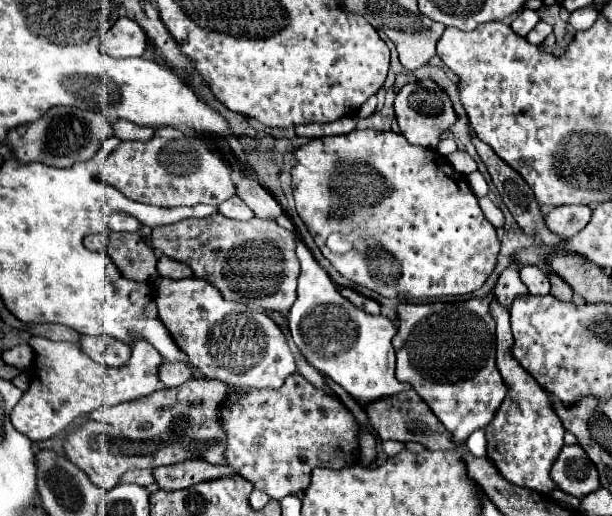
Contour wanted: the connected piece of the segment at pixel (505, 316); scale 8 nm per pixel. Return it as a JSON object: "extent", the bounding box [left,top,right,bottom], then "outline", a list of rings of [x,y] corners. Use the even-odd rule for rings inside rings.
{"extent":[485,297,565,495],"outline":[[[493,297],[491,315],[497,323],[497,369],[507,385],[507,395],[497,409],[493,421],[485,427],[487,437],[487,457],[493,461],[497,471],[519,487],[529,487],[537,493],[549,495],[557,489],[549,471],[563,447],[565,429],[561,419],[553,411],[547,393],[541,385],[511,357],[509,347],[513,345],[513,335],[509,327],[509,311]]]}

